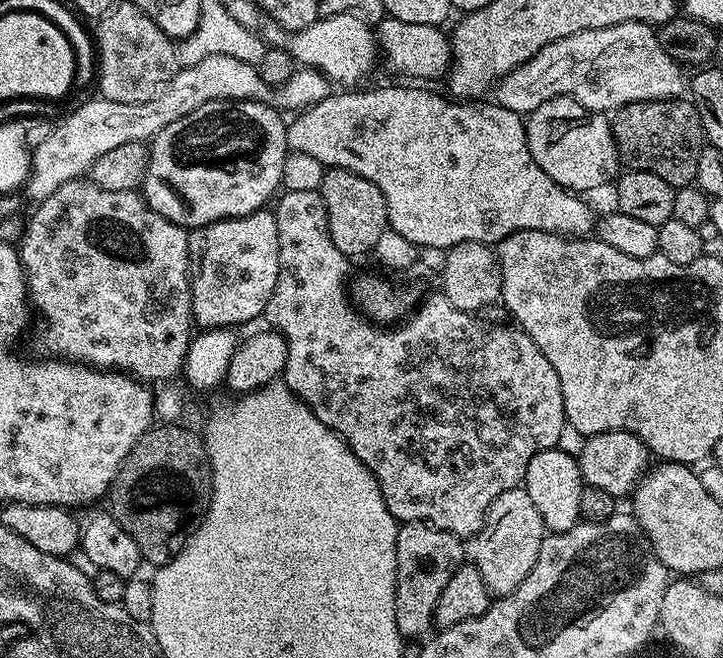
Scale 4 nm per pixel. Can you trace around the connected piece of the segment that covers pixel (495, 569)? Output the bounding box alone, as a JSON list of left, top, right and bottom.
[470,486,545,597]

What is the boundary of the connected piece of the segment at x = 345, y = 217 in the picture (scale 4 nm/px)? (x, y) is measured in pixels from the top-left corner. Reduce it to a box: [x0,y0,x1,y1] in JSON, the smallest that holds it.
[318,168,389,258]

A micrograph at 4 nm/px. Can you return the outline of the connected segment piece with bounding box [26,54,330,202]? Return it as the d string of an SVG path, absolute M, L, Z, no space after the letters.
M214 54L212 57L204 58L197 65L181 67L176 77L152 100L131 104L130 102L110 102L103 98L95 98L96 100L88 100L85 104L78 105L76 113L66 117L60 125L57 123L52 132L47 135L45 142L31 153L32 167L26 183L26 191L28 190L28 196L32 202L50 198L50 194L54 194L54 190L58 190L58 186L83 177L91 169L92 163L98 158L102 158L102 154L106 154L118 146L126 146L126 142L151 141L152 137L158 134L158 130L166 130L166 126L170 126L170 122L178 122L178 118L186 118L186 114L198 110L198 106L202 106L206 102L260 100L264 104L271 104L277 110L285 110L284 108L303 110L308 105L317 104L327 98L330 95L330 88L328 87L330 87L330 81L319 68L303 66L297 67L285 84L280 87L269 87L257 72L257 65L247 64L237 60L237 58L228 57L226 54Z

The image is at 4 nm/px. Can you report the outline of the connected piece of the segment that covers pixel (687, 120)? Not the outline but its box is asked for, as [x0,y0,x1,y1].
[611,99,706,189]

